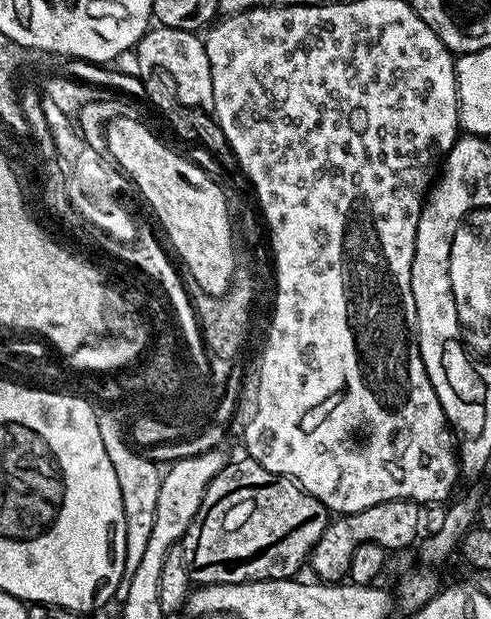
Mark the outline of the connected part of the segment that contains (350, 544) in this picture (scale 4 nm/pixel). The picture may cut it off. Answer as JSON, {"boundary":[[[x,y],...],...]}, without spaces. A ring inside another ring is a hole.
{"boundary":[[[389,500],[380,502],[363,512],[352,512],[339,515],[327,523],[324,534],[310,552],[309,567],[314,567],[314,572],[319,581],[338,582],[349,573],[352,554],[356,546],[361,544],[379,544],[381,548],[406,548],[410,543],[419,539],[418,523],[422,516],[419,505],[413,500]]]}

